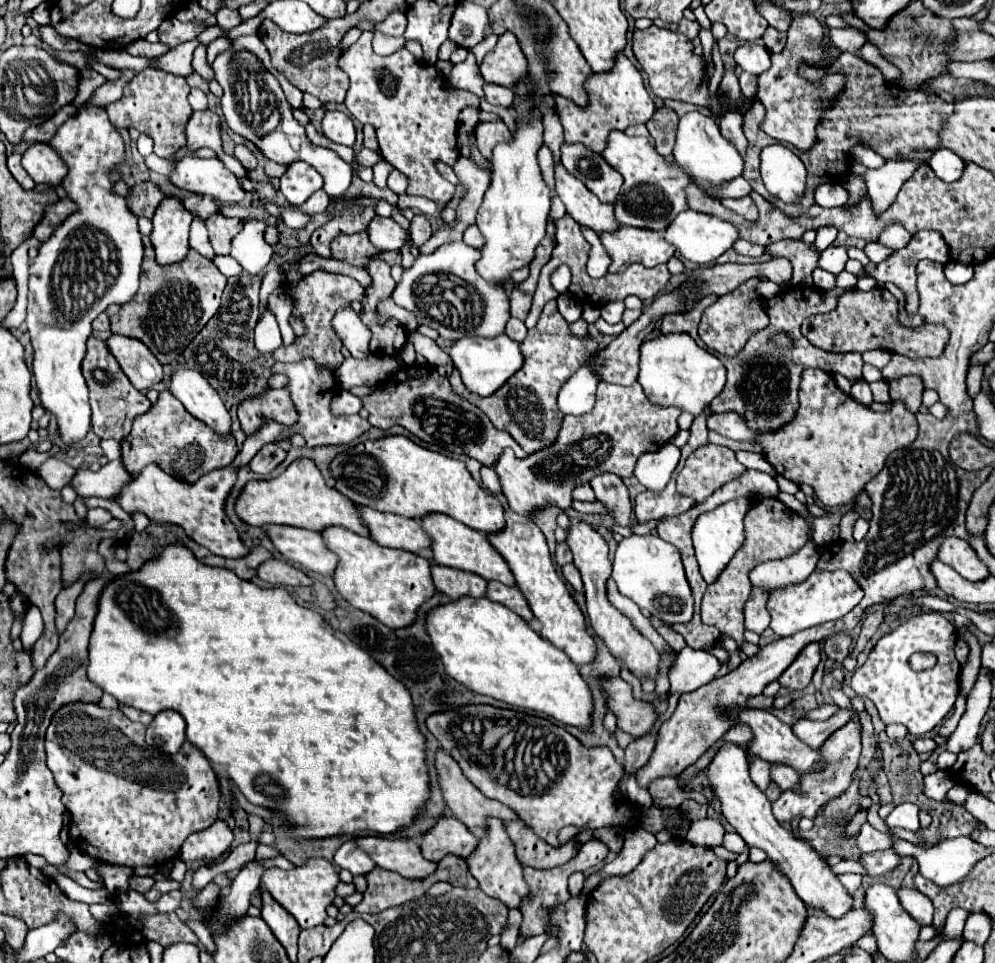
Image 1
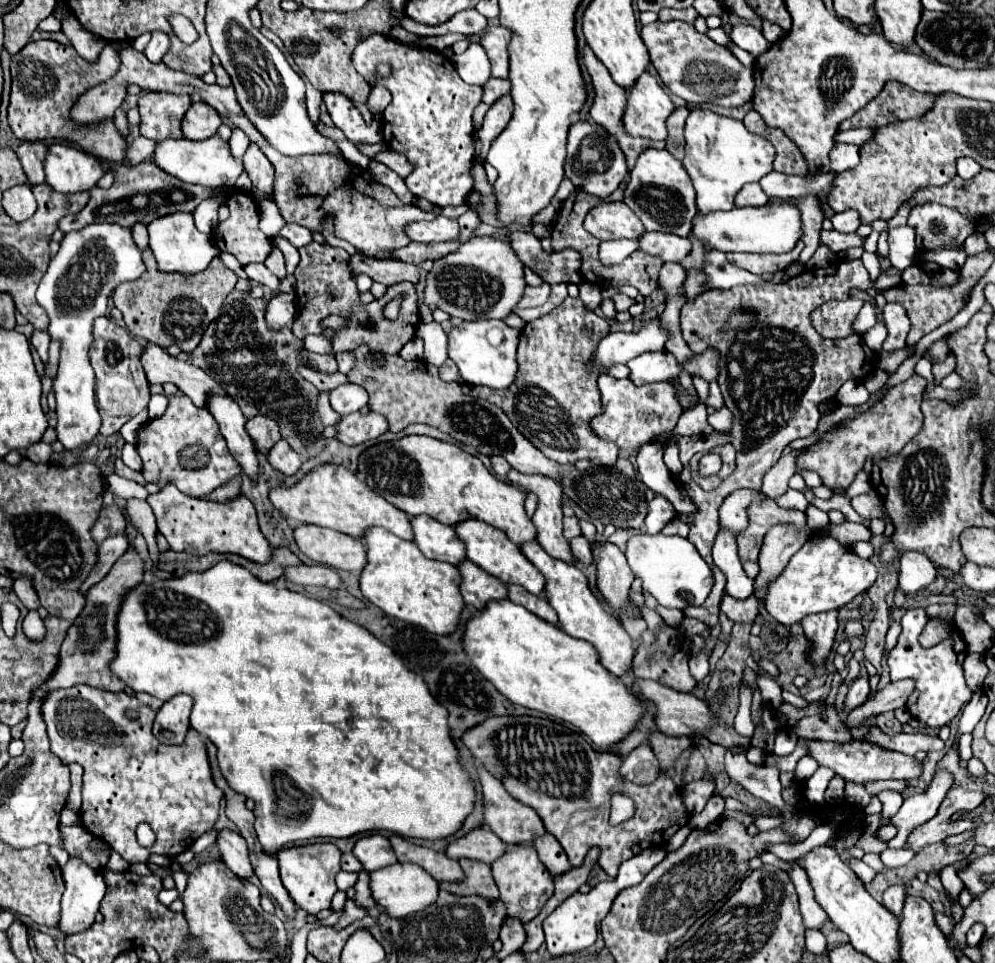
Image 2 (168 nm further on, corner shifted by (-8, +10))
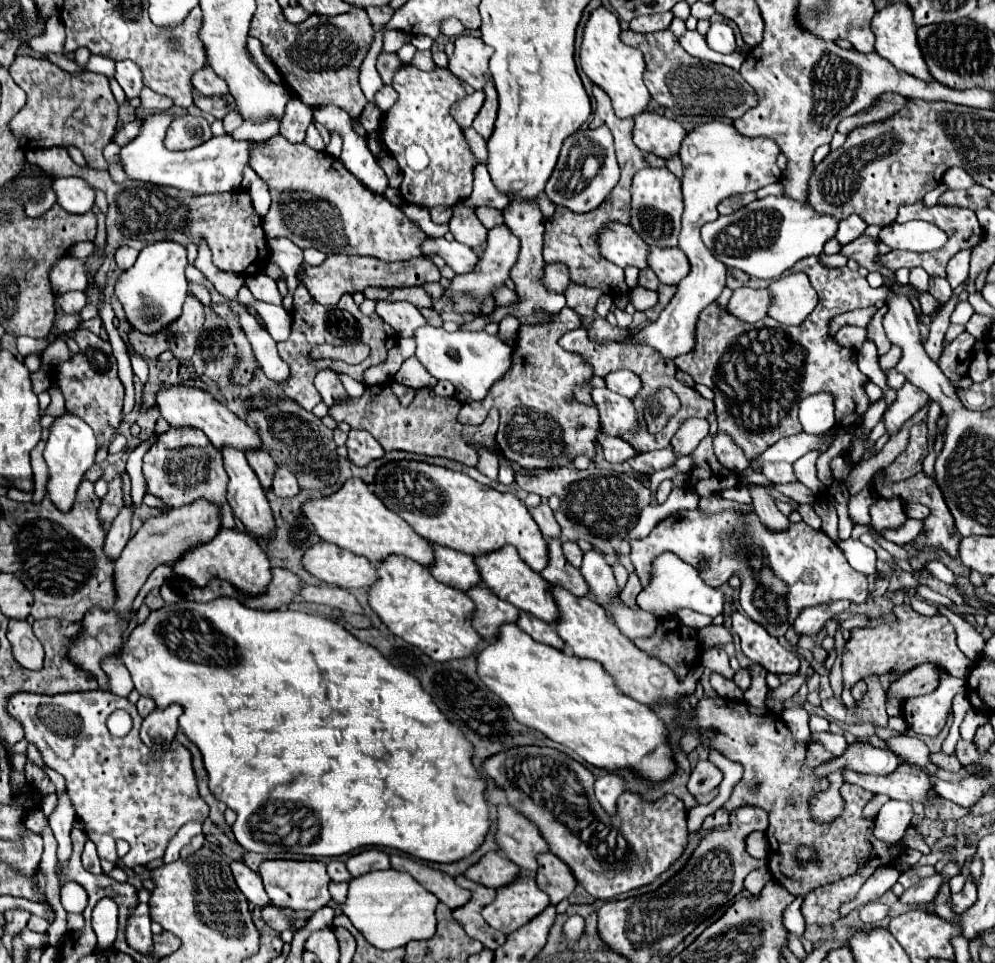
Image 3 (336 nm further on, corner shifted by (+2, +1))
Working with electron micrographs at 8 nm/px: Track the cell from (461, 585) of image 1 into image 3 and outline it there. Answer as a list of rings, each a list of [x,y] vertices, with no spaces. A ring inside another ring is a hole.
[[[476,585],[470,591],[466,591],[466,595],[474,601],[472,627],[486,641],[494,641],[498,627],[502,623],[514,623],[518,617],[518,609],[514,605],[498,599],[488,587]]]

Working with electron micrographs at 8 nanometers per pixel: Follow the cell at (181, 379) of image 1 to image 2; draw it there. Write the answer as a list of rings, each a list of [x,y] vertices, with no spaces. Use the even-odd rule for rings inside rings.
[[[212,396],[208,402],[208,410],[214,416],[214,420],[220,426],[220,432],[224,440],[228,442],[230,454],[234,460],[242,466],[244,474],[252,480],[258,480],[258,456],[256,456],[256,446],[252,444],[252,438],[244,430],[246,418],[238,404],[230,400],[228,396]]]

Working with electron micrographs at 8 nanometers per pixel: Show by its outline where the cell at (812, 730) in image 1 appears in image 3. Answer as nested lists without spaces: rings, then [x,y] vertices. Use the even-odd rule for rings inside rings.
[[[908,605],[894,607],[896,623],[882,621],[878,627],[866,627],[866,629],[854,629],[850,641],[846,643],[846,651],[842,657],[842,671],[844,671],[844,687],[852,689],[860,679],[872,675],[872,671],[892,671],[892,673],[904,673],[906,669],[912,669],[920,663],[938,663],[946,667],[946,671],[954,677],[966,679],[966,673],[970,673],[970,665],[974,665],[956,645],[956,631],[952,623],[944,615],[926,617],[916,613]]]

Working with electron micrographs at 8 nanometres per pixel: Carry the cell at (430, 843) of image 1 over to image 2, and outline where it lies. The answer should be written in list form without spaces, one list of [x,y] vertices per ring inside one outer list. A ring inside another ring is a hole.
[[[482,826],[482,828],[472,830],[468,836],[454,840],[448,846],[446,856],[454,858],[454,860],[460,860],[460,858],[480,860],[490,866],[500,856],[504,856],[506,850],[508,850],[508,846],[494,832],[490,832],[486,826]]]

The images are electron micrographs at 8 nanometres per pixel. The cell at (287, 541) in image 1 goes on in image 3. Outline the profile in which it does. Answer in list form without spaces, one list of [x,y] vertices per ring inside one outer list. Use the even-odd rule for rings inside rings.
[[[320,541],[304,551],[304,569],[328,585],[338,585],[344,589],[370,587],[374,583],[376,569],[366,557],[354,555],[332,543]]]

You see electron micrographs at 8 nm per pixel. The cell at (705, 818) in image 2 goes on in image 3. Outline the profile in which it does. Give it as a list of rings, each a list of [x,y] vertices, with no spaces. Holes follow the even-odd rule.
[[[704,697],[696,705],[696,709],[692,709],[692,715],[676,717],[674,723],[684,733],[690,731],[690,729],[698,729],[700,731],[700,745],[706,745],[708,749],[716,749],[724,757],[728,757],[732,761],[740,761],[744,765],[744,777],[734,787],[732,797],[722,805],[722,809],[732,813],[732,811],[736,811],[742,805],[754,805],[754,807],[762,807],[762,809],[766,809],[770,813],[770,825],[766,829],[766,837],[768,837],[770,851],[772,851],[768,855],[770,873],[792,895],[800,895],[804,899],[802,915],[804,915],[808,925],[810,923],[832,925],[834,921],[838,921],[840,919],[840,907],[856,897],[856,893],[860,891],[864,881],[874,873],[874,869],[880,867],[880,865],[888,865],[890,863],[890,859],[888,859],[888,847],[890,845],[886,845],[886,843],[882,843],[882,841],[878,841],[874,837],[874,833],[872,833],[874,821],[866,819],[862,815],[862,809],[864,809],[866,801],[872,797],[872,793],[866,793],[862,787],[842,785],[840,787],[840,795],[844,799],[842,815],[836,817],[832,823],[814,821],[814,817],[810,813],[810,799],[830,787],[826,777],[824,779],[814,777],[814,767],[824,763],[824,761],[828,761],[828,759],[832,759],[834,755],[828,753],[824,747],[816,745],[812,739],[806,739],[804,743],[796,745],[796,741],[792,739],[792,735],[790,735],[786,723],[782,721],[782,717],[772,715],[764,707],[752,707],[752,705],[744,703],[744,701],[730,701],[730,699],[722,699],[722,697]],[[750,739],[754,743],[750,743]],[[754,785],[758,785],[756,793],[752,793]],[[802,845],[808,845],[808,847],[812,847],[816,851],[816,859],[810,861],[810,865],[798,865],[796,851]],[[818,859],[824,863],[824,867],[816,865]]]

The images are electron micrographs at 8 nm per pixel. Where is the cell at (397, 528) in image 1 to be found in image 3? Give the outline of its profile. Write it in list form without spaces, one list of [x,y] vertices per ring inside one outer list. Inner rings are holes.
[[[430,543],[434,551],[434,563],[428,565],[428,571],[440,583],[446,583],[454,589],[466,591],[480,583],[480,573],[474,563],[474,557],[458,553],[456,549]]]

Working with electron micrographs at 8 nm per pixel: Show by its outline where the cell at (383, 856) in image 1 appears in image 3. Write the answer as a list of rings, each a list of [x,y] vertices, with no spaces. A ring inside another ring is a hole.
[[[390,855],[390,865],[396,871],[410,873],[424,889],[434,893],[450,909],[456,909],[458,905],[464,905],[470,899],[470,893],[466,889],[458,887],[456,881],[450,875],[446,875],[446,873],[442,873],[438,869],[432,869],[428,865],[422,865],[418,861],[414,861],[412,857]]]

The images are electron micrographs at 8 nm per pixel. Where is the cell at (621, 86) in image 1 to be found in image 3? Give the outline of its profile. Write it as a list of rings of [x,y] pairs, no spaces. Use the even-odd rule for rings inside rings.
[[[646,109],[634,117],[634,131],[632,131],[634,145],[662,159],[668,159],[670,155],[678,153],[684,135],[686,129],[680,123],[666,119],[656,111]]]

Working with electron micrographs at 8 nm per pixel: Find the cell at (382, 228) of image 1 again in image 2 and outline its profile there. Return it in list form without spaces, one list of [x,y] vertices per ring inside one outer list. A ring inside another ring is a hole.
[[[438,216],[430,222],[412,222],[406,228],[406,234],[414,242],[448,242],[448,240],[458,240],[460,236],[460,226],[456,220],[450,220],[446,216]]]

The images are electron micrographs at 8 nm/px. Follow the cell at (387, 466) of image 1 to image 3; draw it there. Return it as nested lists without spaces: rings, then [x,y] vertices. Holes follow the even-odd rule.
[[[408,459],[388,461],[378,467],[374,483],[368,487],[388,509],[394,509],[394,513],[398,513],[420,537],[428,541],[468,555],[480,555],[496,551],[502,545],[514,545],[528,567],[534,571],[546,567],[546,541],[526,505],[512,493],[500,493],[474,481],[462,471]]]

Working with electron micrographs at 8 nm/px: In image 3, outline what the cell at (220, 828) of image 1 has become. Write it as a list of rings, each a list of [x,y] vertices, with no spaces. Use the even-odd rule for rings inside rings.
[[[232,861],[230,863],[230,869],[232,869],[232,875],[234,875],[234,881],[238,885],[238,889],[244,893],[244,897],[258,905],[258,907],[264,907],[264,905],[270,905],[270,899],[264,891],[264,885],[262,885],[262,879],[256,871],[252,871],[246,863],[242,861]]]

